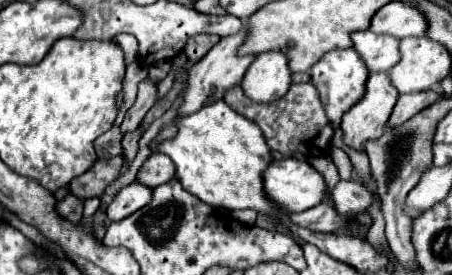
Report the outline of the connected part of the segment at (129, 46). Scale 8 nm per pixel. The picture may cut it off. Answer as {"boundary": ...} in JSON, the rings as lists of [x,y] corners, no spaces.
{"boundary":[[[120,35],[120,37],[116,37],[116,43],[124,51],[126,65],[130,65],[130,63],[134,63],[138,59],[138,41],[136,41],[136,37],[132,37],[132,35]]]}

